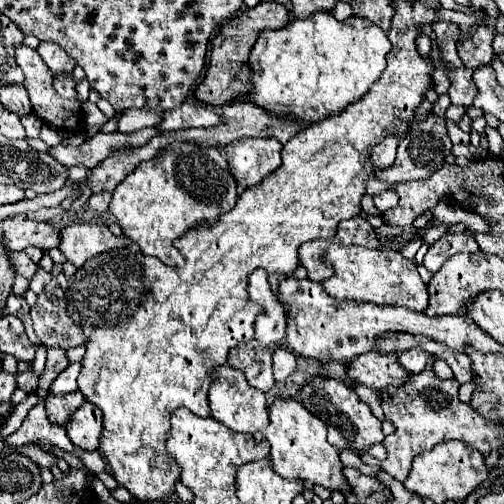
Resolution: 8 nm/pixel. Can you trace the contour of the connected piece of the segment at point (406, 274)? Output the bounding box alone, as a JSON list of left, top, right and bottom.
[321,243,429,311]

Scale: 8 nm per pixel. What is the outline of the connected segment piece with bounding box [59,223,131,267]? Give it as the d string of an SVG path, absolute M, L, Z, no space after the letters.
M73 223L61 229L59 251L71 261L75 267L81 267L87 259L97 253L111 251L117 247L127 247L131 241L125 235L115 237L107 225L97 223Z

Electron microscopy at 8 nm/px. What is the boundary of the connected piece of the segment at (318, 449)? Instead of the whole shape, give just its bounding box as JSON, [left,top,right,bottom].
[253,397,351,495]

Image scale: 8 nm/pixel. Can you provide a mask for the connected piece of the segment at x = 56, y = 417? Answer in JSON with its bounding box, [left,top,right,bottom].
[45,391,85,425]

